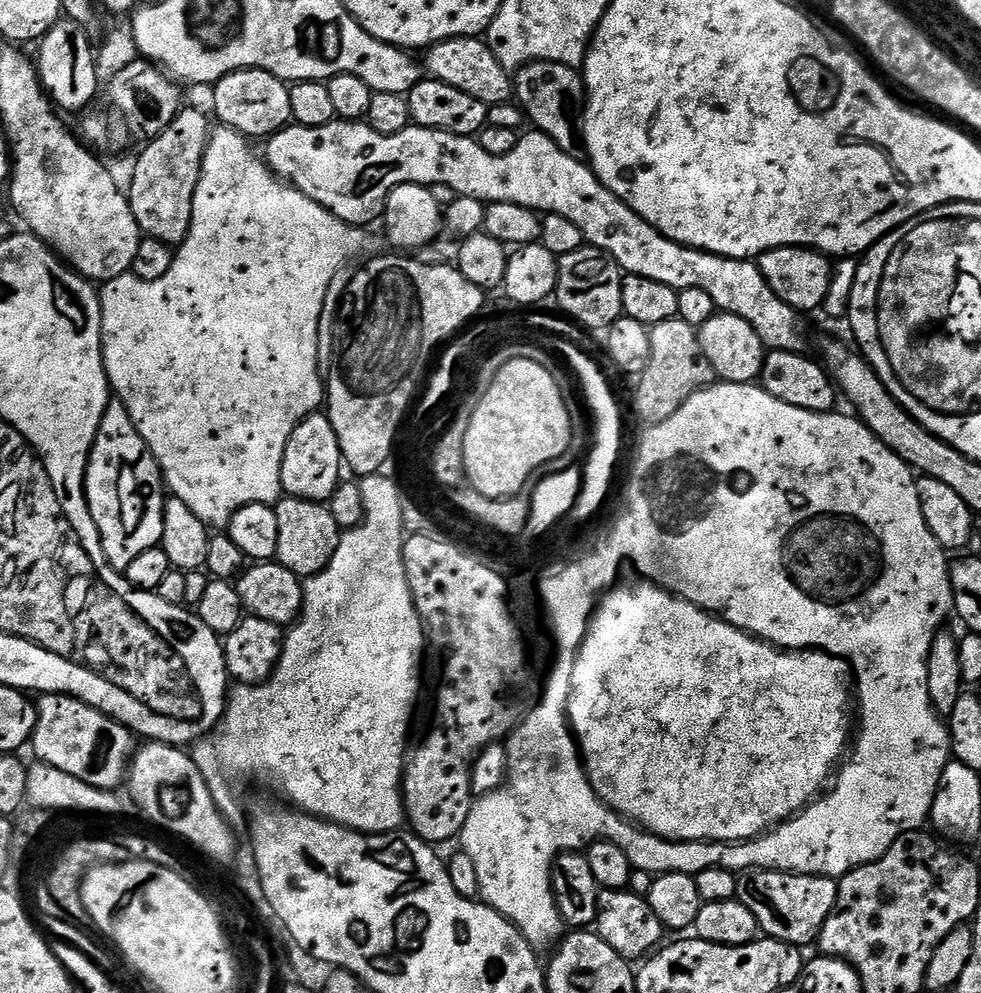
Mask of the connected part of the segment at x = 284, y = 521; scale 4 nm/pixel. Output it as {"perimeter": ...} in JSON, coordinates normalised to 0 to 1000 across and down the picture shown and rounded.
{"perimeter":[[[290,499],[280,509],[283,518],[283,554],[281,564],[301,580],[322,580],[338,565],[345,554],[349,534],[340,526],[340,518],[333,507]]]}

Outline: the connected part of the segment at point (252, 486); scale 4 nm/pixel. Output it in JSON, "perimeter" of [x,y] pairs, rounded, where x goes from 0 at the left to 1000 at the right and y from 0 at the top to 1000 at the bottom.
{"perimeter":[[[227,127],[221,128],[213,136],[212,146],[210,147],[210,155],[206,163],[206,175],[202,183],[202,191],[198,195],[198,211],[196,212],[196,227],[192,233],[192,238],[188,245],[178,251],[173,273],[170,274],[169,280],[161,280],[161,284],[149,284],[138,280],[127,284],[125,281],[109,283],[101,291],[102,295],[102,311],[104,312],[104,356],[106,358],[106,372],[110,378],[111,392],[116,396],[117,402],[123,403],[128,409],[128,413],[133,417],[133,425],[137,425],[137,429],[141,433],[141,437],[145,437],[145,445],[149,445],[149,449],[153,453],[153,457],[157,457],[157,461],[163,470],[163,478],[167,480],[167,485],[170,494],[174,496],[178,503],[190,506],[190,510],[194,510],[194,514],[198,514],[198,518],[207,528],[215,530],[217,533],[227,533],[239,522],[239,518],[243,518],[243,514],[247,514],[247,510],[255,510],[256,508],[275,508],[280,509],[286,503],[287,492],[285,490],[285,478],[287,477],[287,457],[292,457],[292,445],[296,445],[296,437],[300,437],[300,433],[306,426],[319,417],[327,414],[328,408],[332,403],[332,387],[328,382],[328,376],[324,369],[324,332],[326,331],[326,321],[328,320],[328,308],[332,304],[332,294],[336,289],[336,284],[340,281],[340,276],[352,273],[356,269],[355,262],[365,257],[367,253],[375,246],[375,238],[370,229],[360,228],[347,222],[336,211],[332,211],[324,203],[320,203],[320,199],[316,199],[312,195],[308,195],[299,186],[284,180],[280,173],[273,168],[272,164],[264,156],[257,154],[254,138],[247,137],[240,133],[236,129]]]}

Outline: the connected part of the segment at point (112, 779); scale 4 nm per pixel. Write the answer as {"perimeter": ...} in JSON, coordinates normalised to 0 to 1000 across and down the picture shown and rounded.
{"perimeter":[[[45,699],[36,706],[36,711],[37,734],[31,754],[40,768],[55,771],[109,799],[127,789],[137,764],[137,739],[131,733],[73,701]]]}

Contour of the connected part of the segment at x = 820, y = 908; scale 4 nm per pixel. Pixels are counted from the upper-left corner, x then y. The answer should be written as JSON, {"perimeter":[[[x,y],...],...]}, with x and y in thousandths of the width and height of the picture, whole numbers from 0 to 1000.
{"perimeter":[[[768,874],[750,883],[750,905],[769,920],[772,936],[780,944],[812,953],[831,952],[835,948],[838,933],[852,911],[855,895],[855,889],[846,882],[819,882],[780,874]]]}

